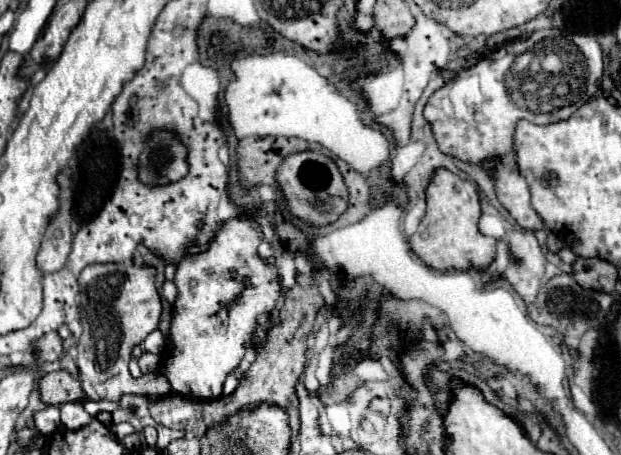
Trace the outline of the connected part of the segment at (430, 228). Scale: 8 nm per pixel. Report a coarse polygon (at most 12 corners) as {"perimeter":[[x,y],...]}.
{"perimeter":[[445,168],[409,246],[435,270],[487,270],[475,184]]}

